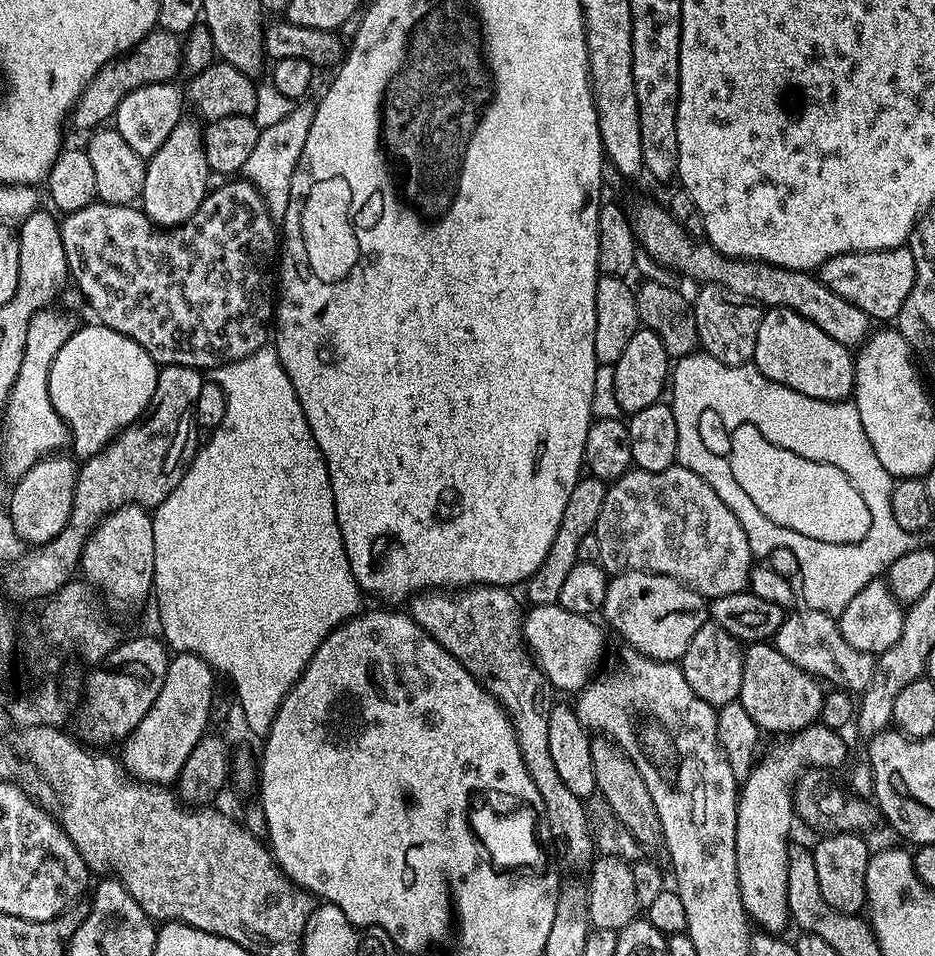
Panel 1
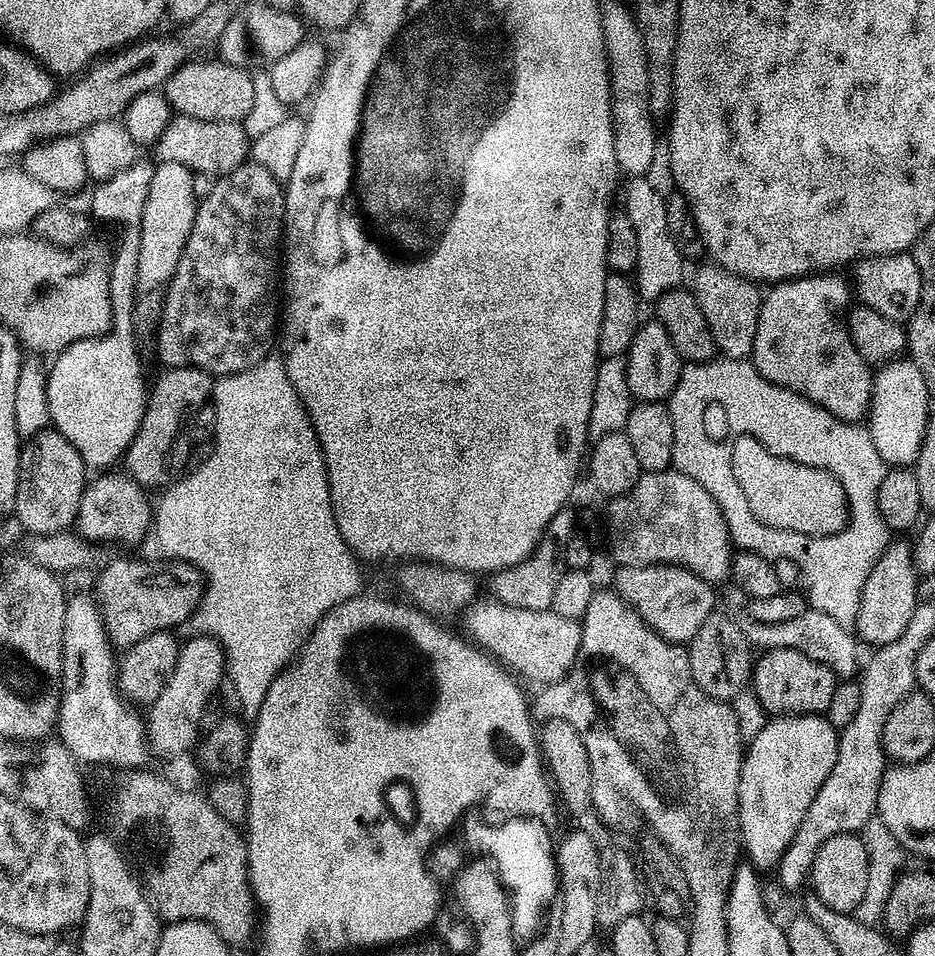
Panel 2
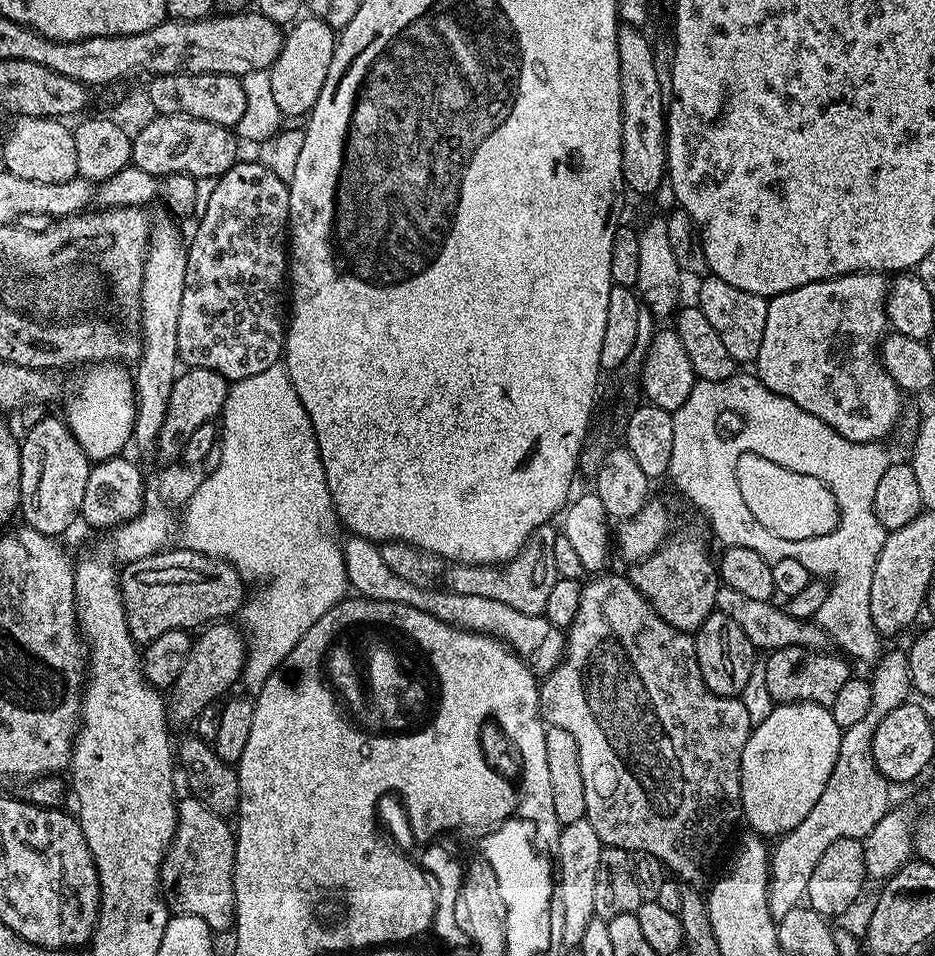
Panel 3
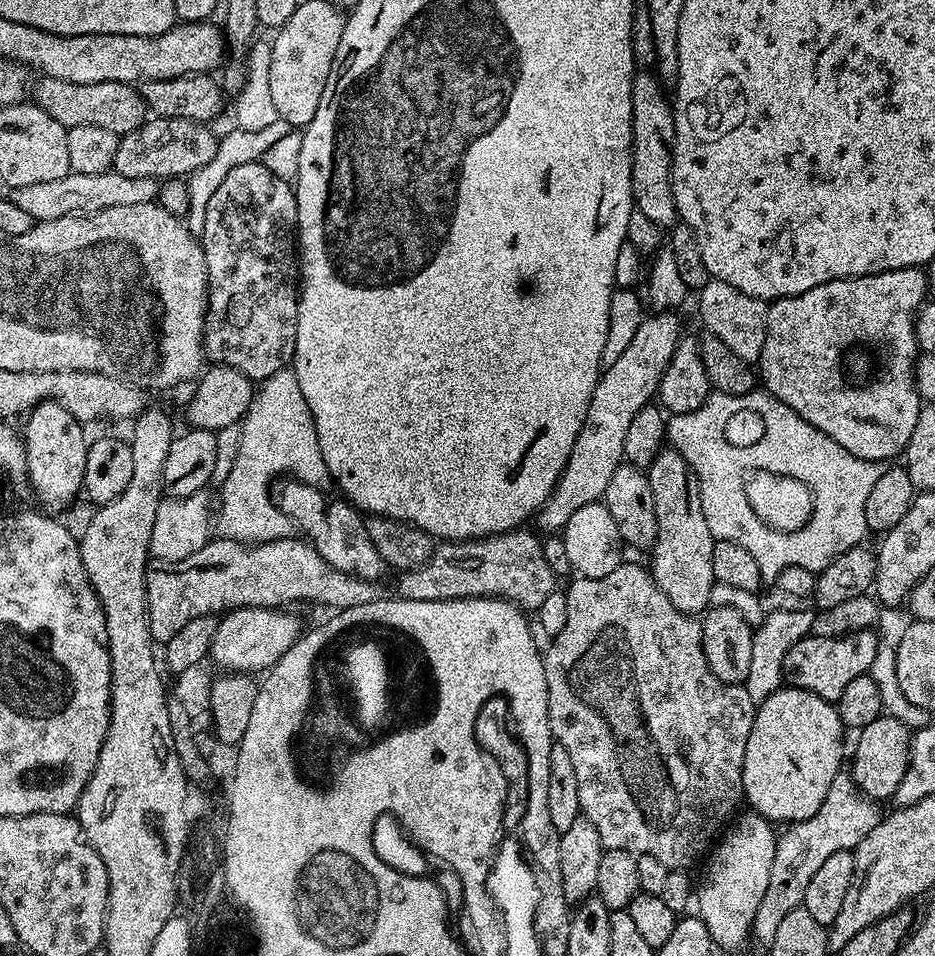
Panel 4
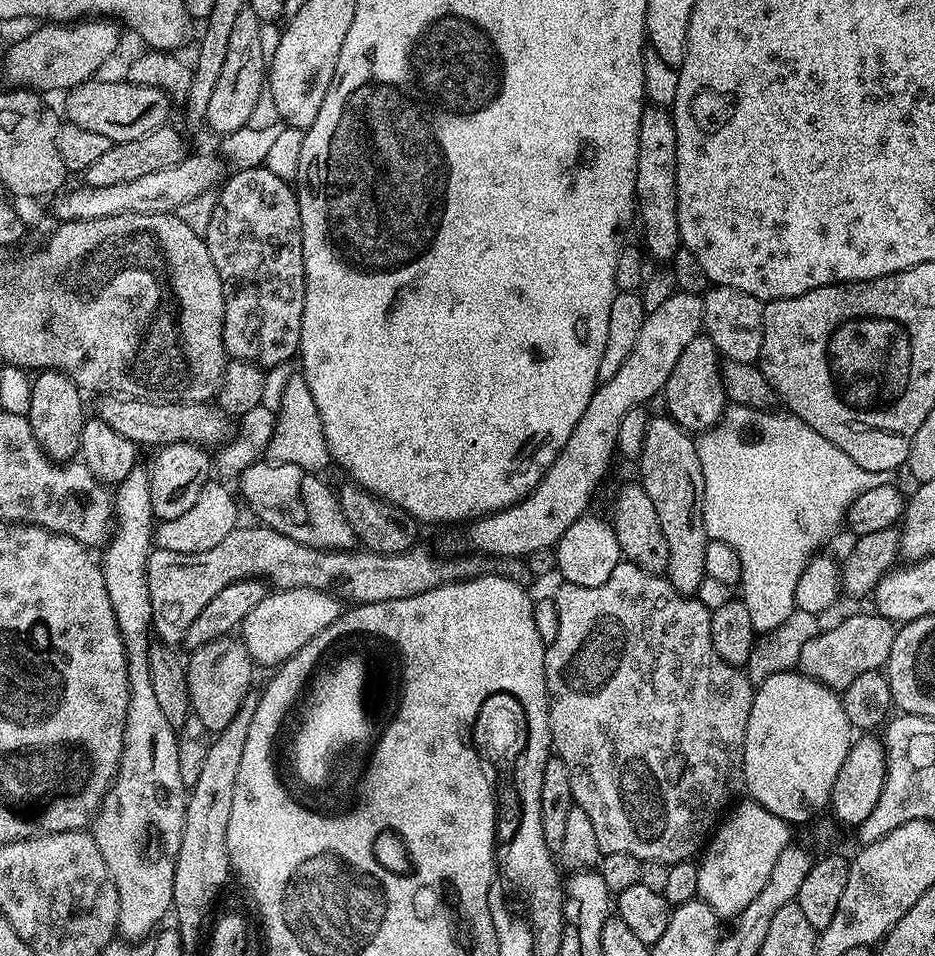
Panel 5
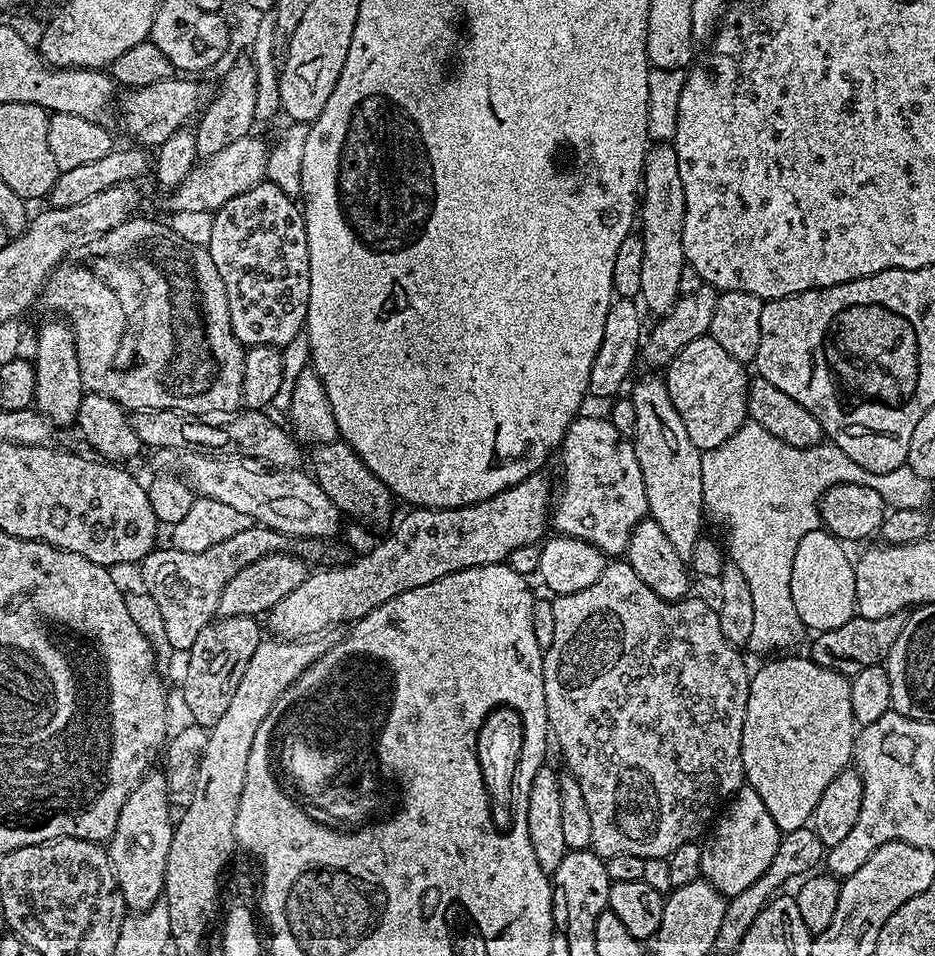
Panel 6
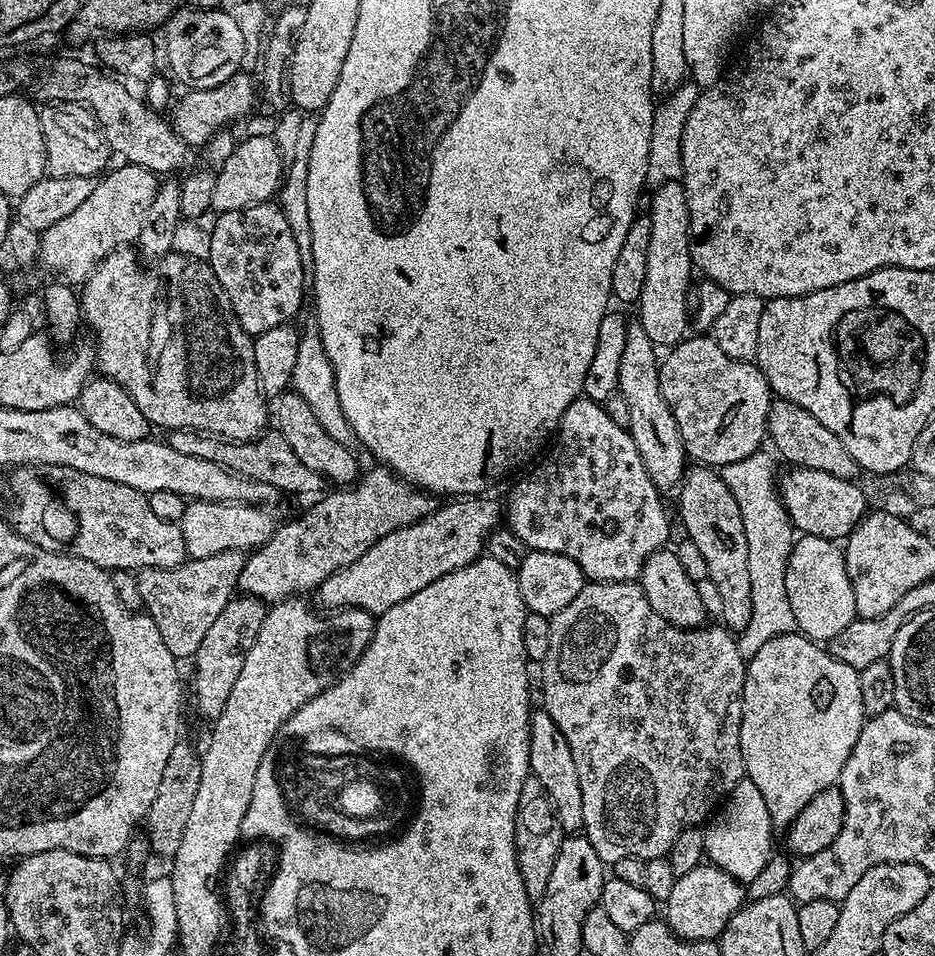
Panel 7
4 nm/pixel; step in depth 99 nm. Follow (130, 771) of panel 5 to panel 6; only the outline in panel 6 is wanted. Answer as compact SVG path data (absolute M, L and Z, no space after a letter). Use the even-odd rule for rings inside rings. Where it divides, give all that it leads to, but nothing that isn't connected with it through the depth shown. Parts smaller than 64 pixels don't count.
M149 771L134 786L130 798L126 798L126 806L118 814L118 826L114 826L114 834L106 844L122 898L132 912L144 912L164 895L166 858L170 854L173 827L174 812L168 803L166 778L163 771Z

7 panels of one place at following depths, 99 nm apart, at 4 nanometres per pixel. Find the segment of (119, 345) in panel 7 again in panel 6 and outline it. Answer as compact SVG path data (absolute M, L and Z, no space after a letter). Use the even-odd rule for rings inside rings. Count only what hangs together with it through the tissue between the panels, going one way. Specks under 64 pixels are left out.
M65 262L48 277L44 283L42 304L53 308L72 325L76 333L76 349L78 350L78 366L82 370L82 382L85 389L90 390L92 380L100 376L108 376L112 368L112 356L116 350L116 342L122 330L122 310L116 298L108 292L102 282L98 282L92 274L82 268L75 268L71 262Z

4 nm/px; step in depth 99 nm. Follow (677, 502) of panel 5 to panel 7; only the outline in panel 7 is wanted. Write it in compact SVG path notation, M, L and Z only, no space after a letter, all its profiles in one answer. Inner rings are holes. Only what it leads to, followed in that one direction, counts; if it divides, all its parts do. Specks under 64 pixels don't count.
M629 319L622 367L618 370L618 392L630 406L630 426L627 430L634 438L634 446L638 446L638 454L642 454L646 474L650 474L650 482L654 482L659 492L668 494L671 488L672 491L679 489L680 481L684 479L686 453L682 434L678 434L678 422L674 422L674 414L660 393L661 361L658 356L656 360L656 352L657 345L653 344L650 334L646 334L639 319Z

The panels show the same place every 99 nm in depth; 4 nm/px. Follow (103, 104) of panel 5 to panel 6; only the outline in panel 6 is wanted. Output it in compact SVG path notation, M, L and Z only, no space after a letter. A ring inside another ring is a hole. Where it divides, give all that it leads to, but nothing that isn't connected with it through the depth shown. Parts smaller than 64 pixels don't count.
M173 78L154 82L151 86L142 86L125 91L122 96L124 109L119 109L120 124L133 136L140 146L158 146L170 138L179 128L195 121L200 113L208 107L214 95L213 85L199 84L196 78Z

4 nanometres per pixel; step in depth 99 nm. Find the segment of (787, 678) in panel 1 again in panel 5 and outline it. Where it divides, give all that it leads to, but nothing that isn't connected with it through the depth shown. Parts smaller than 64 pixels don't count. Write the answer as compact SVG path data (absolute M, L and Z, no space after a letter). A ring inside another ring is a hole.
M875 611L860 612L857 616L848 616L837 622L833 628L825 627L806 646L802 646L802 654L798 665L799 671L814 678L819 684L825 684L833 690L843 690L867 672L883 669L890 658L890 650L894 646L897 625L887 616Z

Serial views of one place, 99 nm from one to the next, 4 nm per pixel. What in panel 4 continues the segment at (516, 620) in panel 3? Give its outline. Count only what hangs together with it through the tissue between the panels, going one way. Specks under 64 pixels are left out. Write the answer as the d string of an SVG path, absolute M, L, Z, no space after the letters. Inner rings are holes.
M284 478L279 481L279 484L274 492L276 505L299 531L301 528L305 532L303 535L306 537L307 543L315 548L316 553L327 564L334 566L334 570L342 570L346 574L363 580L383 581L386 565L382 554L378 554L378 550L374 550L374 542L370 542L370 534L366 534L365 517L359 508L353 508L343 498L328 501L321 489L303 484L301 480Z

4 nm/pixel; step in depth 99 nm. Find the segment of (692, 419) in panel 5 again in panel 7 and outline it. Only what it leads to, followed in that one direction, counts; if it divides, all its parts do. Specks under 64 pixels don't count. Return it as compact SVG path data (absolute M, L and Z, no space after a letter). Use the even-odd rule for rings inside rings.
M708 334L689 335L669 352L660 365L660 393L678 422L685 453L697 465L723 466L761 451L774 393L759 367L722 354Z

